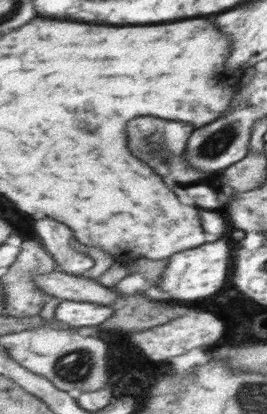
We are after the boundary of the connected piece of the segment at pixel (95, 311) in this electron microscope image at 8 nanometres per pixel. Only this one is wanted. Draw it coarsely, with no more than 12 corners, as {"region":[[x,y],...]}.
{"region":[[63,300],[55,319],[71,326],[101,326],[116,306]]}

